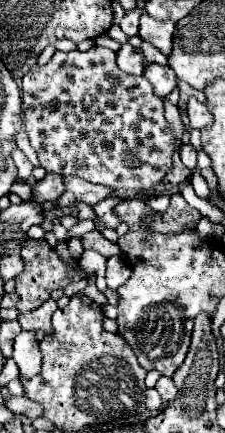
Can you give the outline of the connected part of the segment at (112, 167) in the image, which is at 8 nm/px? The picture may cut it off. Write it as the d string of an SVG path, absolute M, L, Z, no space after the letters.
M92 46L86 52L80 52L80 50L56 52L46 66L34 66L22 78L22 108L24 108L24 124L26 124L26 134L30 138L30 144L38 154L40 166L46 168L48 172L54 172L54 174L76 174L82 180L114 188L118 192L118 198L132 198L136 194L142 194L146 188L154 186L156 182L160 182L166 176L166 172L172 168L172 160L170 160L170 156L172 156L172 132L170 132L168 122L164 118L164 102L162 102L162 98L158 98L152 92L152 86L150 86L150 82L146 82L144 76L130 76L130 74L122 72L116 66L116 52L112 52L110 48Z

